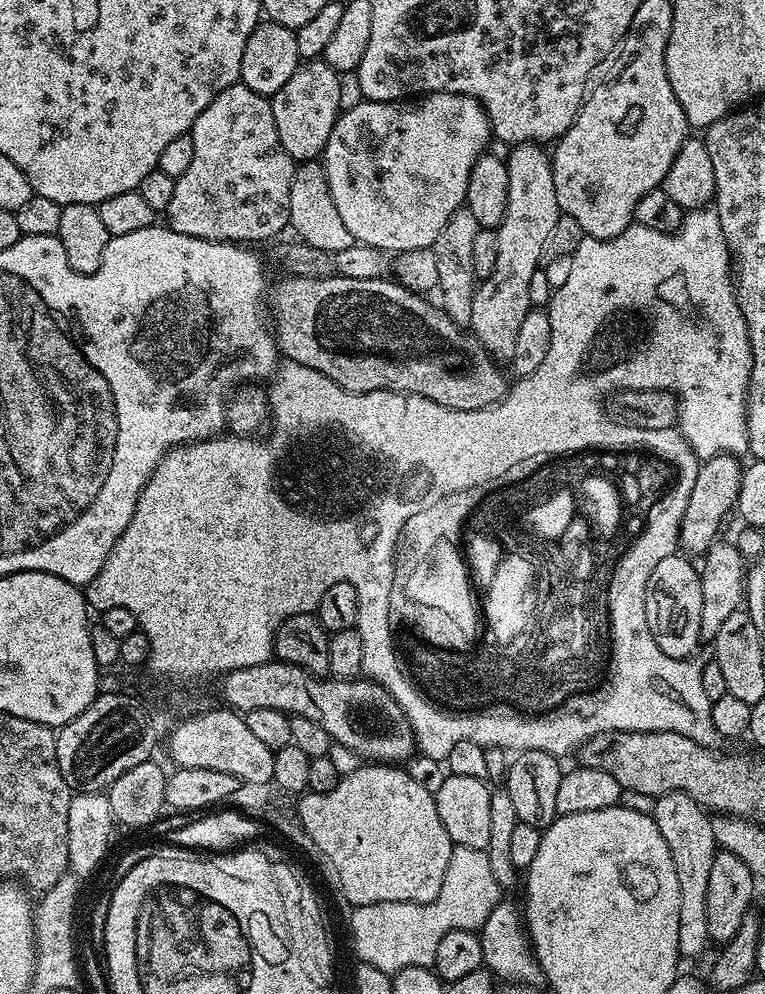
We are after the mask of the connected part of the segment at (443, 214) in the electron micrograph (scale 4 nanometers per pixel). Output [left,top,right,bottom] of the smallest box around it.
[322,92,490,254]

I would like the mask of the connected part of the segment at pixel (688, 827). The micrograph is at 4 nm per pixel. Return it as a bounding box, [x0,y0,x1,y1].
[651,792,718,957]

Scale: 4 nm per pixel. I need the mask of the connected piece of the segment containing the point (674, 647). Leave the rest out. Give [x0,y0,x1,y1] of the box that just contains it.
[646,554,702,660]

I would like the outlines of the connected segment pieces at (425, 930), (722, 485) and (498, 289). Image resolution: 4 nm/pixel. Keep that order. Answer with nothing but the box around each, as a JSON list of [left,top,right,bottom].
[[351,846,502,974],[679,455,742,558],[470,143,562,362]]

